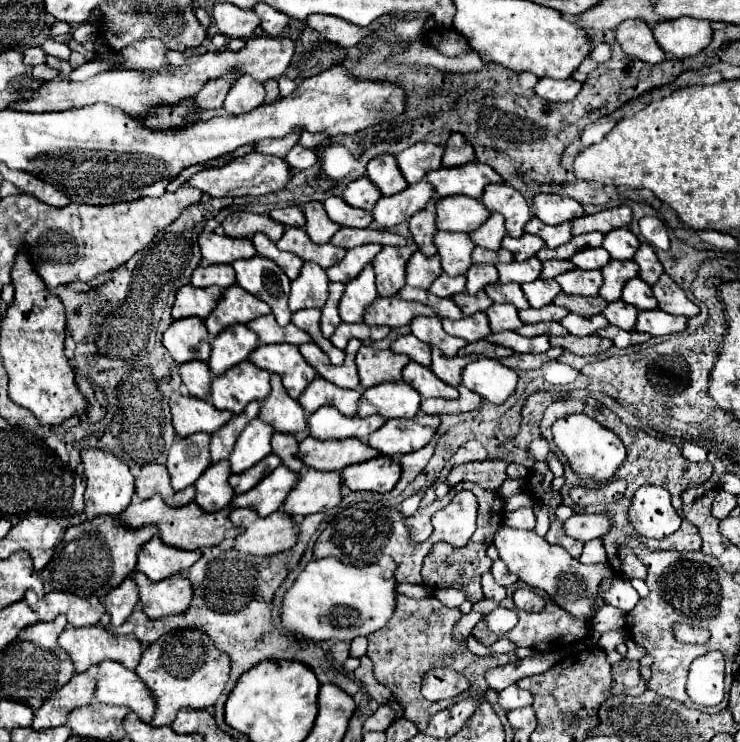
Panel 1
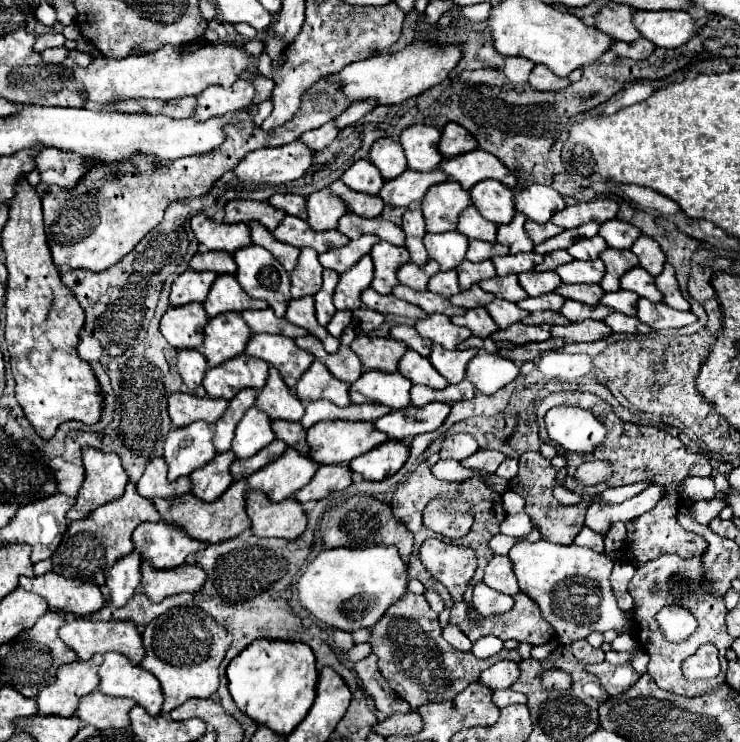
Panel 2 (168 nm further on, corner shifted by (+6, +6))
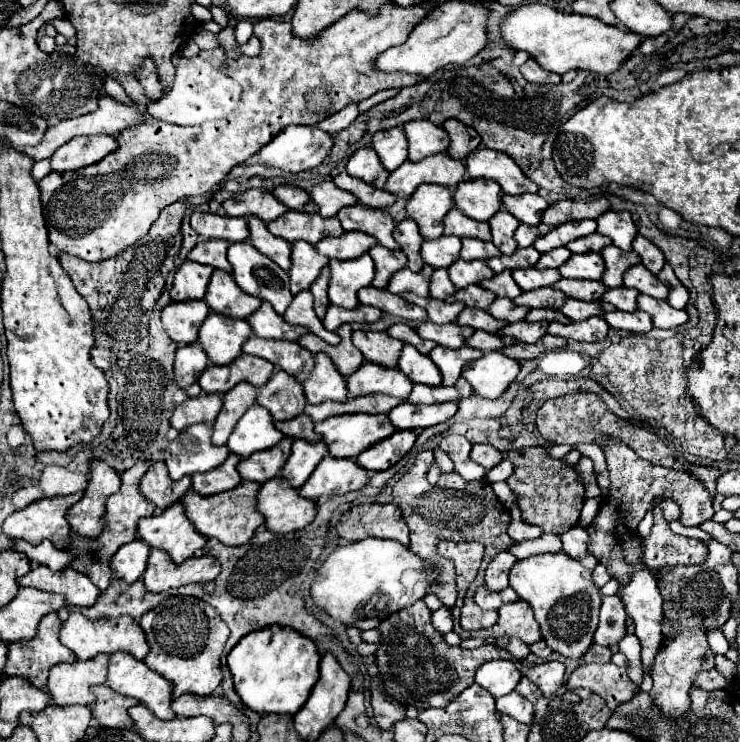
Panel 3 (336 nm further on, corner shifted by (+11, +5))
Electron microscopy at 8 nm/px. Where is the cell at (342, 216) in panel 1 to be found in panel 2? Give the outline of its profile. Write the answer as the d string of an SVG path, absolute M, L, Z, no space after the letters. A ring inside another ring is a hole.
M336 180L330 184L330 190L340 196L348 210L358 214L358 216L364 216L364 218L378 218L384 210L384 200L376 194L364 194L364 192L354 192L352 188L348 188L342 180Z

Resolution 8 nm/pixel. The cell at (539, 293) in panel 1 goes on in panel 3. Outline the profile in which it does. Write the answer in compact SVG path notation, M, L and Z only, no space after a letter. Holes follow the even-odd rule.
M531 267L531 269L515 269L513 279L521 287L521 291L533 291L539 287L553 285L555 281L561 279L561 275L557 269L535 269L535 267Z

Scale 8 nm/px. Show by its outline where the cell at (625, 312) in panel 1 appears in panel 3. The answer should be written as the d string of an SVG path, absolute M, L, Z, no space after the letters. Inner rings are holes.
M617 287L617 289L607 289L601 295L601 301L607 301L615 305L619 311L635 311L637 309L637 289L627 289L627 287Z

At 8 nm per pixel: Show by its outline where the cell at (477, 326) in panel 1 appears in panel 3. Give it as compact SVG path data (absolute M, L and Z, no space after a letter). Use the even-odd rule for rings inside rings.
M465 307L455 323L457 325L469 325L473 329L481 329L487 333L497 333L505 325L503 321L497 321L495 317L491 317L487 311L473 309L473 307Z

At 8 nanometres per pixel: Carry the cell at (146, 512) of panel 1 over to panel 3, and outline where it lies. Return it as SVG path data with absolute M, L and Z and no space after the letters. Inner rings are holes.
M241 481L235 489L229 489L229 491L223 491L223 493L217 493L217 495L211 495L211 497L203 497L195 491L187 491L183 497L181 497L181 503L185 507L185 515L187 519L195 525L195 529L211 539L219 539L223 545L243 545L247 543L253 533L257 531L259 525L263 525L263 517L259 515L259 511L255 509L255 495L259 491L259 483L253 483L253 481Z

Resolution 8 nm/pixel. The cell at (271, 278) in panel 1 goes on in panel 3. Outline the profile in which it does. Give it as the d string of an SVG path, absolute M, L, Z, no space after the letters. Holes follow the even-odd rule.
M243 241L243 243L231 243L229 245L229 263L233 265L233 279L241 287L241 291L245 291L247 295L255 295L259 299L269 301L279 315L285 313L285 309L289 307L293 295L289 291L289 275L277 263L273 263L269 257L261 255L247 241Z

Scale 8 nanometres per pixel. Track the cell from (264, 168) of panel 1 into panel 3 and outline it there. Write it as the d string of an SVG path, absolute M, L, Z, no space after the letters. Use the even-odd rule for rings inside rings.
M289 125L269 145L255 153L255 163L287 173L301 173L317 167L327 157L331 145L331 135L315 125Z

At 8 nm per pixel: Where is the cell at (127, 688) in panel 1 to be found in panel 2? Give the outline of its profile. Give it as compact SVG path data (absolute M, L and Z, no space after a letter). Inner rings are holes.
M106 652L104 664L100 666L100 692L108 696L132 698L148 710L150 716L160 716L164 694L154 674L138 664L132 664L118 652Z

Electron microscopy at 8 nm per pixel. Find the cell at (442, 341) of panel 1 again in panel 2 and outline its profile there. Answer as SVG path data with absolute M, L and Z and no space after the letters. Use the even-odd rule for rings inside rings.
M432 314L424 320L418 320L416 330L422 338L432 340L432 342L444 346L446 350L456 350L460 342L464 342L466 338L472 336L472 332L468 328L460 328L460 326L452 324L450 318L444 314Z

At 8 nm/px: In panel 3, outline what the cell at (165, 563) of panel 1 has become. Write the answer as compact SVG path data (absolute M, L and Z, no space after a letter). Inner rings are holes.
M177 501L161 515L143 517L137 523L137 537L151 549L165 551L175 563L183 563L205 547L207 539L195 531L185 517L183 505Z

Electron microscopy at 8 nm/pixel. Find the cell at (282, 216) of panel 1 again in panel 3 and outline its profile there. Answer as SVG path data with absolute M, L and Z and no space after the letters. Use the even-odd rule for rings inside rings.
M281 185L281 187L275 187L271 191L277 201L281 201L287 209L293 209L293 211L307 211L307 213L317 213L317 205L309 199L307 191L299 189L299 187L293 187L293 185Z

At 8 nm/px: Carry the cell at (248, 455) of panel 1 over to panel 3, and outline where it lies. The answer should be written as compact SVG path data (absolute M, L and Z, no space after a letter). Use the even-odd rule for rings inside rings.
M253 405L237 421L237 425L227 441L227 447L231 453L245 459L257 451L277 445L281 439L283 439L283 435L275 429L271 413L261 409L261 405Z

